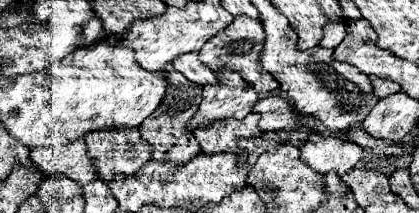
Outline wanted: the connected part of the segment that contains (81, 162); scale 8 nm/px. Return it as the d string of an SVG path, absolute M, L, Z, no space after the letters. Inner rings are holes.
M82 138L72 140L64 146L36 148L30 152L30 158L48 174L66 174L68 178L78 180L82 184L90 184L98 180L96 164L88 156L88 150Z

